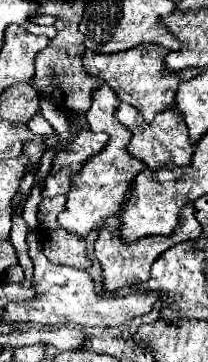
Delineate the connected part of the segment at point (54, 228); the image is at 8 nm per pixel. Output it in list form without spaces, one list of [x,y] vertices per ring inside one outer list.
[[[66,196],[44,198],[38,206],[38,222],[42,232],[44,254],[54,264],[64,264],[72,268],[86,270],[92,266],[86,254],[86,242],[82,236],[72,236],[68,230],[60,228],[56,216],[64,210]]]

